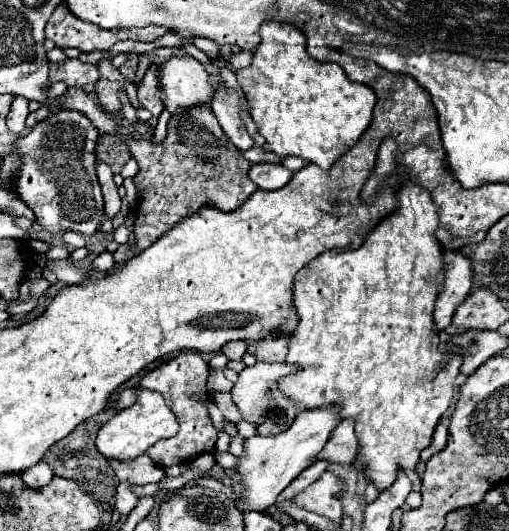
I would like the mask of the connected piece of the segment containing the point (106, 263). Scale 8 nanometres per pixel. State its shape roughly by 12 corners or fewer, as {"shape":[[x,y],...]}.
{"shape":[[104,251],[94,259],[90,269],[110,271],[114,267],[112,253]]}

